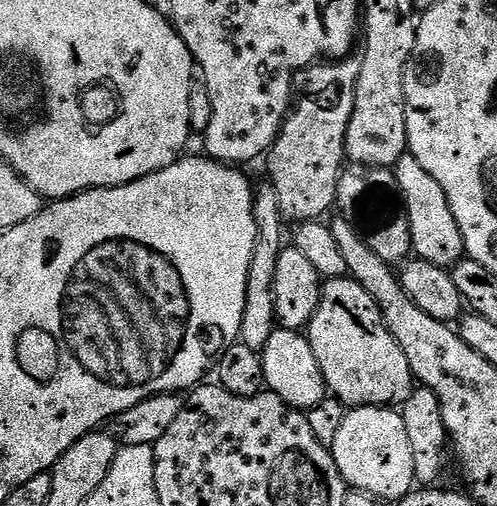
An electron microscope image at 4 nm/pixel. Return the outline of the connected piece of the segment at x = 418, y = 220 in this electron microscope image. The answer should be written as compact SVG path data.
M406 155L400 157L395 166L395 181L397 177L397 189L400 200L405 207L405 214L409 216L411 223L411 243L413 253L427 263L431 263L440 269L452 270L454 265L466 256L463 235L459 231L459 223L455 223L455 215L451 215L451 203L447 203L447 195L443 195L443 187L419 167L419 163Z

